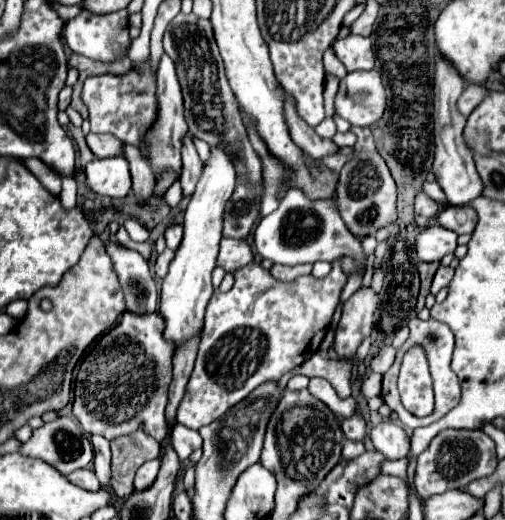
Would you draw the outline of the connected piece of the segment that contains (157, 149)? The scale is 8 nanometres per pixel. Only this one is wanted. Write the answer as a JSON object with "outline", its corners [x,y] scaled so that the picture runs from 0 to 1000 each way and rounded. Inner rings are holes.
{"outline":[[[331,104],[319,108],[311,131],[311,188],[315,188],[315,235],[299,250],[299,323],[307,319],[358,319],[358,265],[370,254],[370,235],[362,223],[362,185],[347,142],[347,123]]]}

